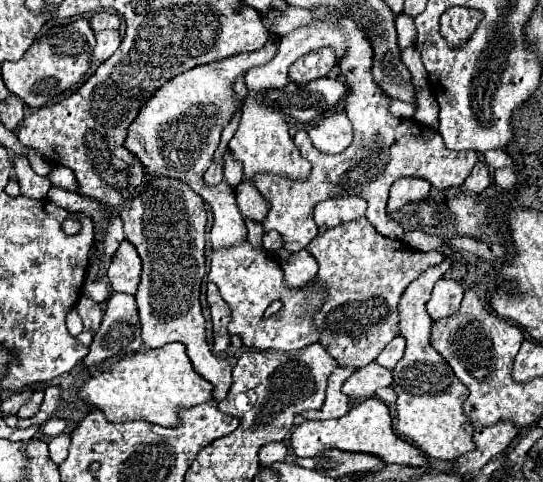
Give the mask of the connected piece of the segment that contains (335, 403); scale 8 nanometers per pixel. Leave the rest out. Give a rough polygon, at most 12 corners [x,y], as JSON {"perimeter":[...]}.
{"perimeter":[[337,367],[329,377],[327,399],[319,411],[305,411],[311,421],[337,419],[349,411],[341,393],[353,367]]}

